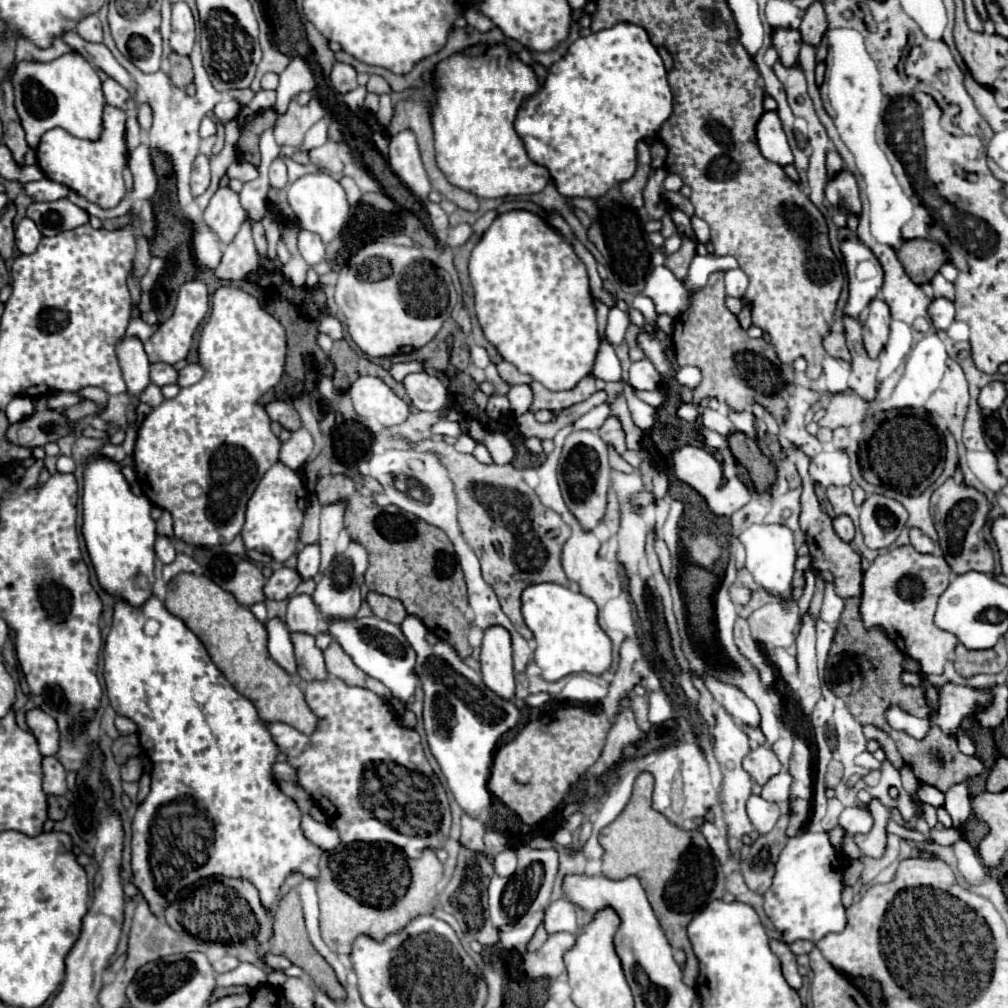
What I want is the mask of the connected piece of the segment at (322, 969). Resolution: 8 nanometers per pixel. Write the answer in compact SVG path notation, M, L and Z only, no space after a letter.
M290 890L288 894L284 894L278 900L276 906L276 914L274 914L274 926L272 926L272 938L270 938L270 952L274 954L282 954L286 956L294 966L300 966L312 980L314 984L324 990L332 1000L342 1000L344 998L344 988L338 982L334 970L328 966L328 962L324 962L324 958L320 958L320 954L316 954L312 942L308 942L308 932L304 930L304 916L300 910L300 898L296 894L296 890Z

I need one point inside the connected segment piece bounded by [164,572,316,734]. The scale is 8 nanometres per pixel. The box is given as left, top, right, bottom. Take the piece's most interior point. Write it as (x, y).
(236, 641)

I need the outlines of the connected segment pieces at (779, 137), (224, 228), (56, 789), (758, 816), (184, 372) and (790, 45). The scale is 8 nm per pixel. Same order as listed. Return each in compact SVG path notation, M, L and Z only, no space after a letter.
M766 112L760 118L756 126L756 134L758 134L758 148L766 160L776 162L780 166L794 162L786 134L782 130L782 122L776 112Z
M218 188L212 196L208 208L204 210L204 220L224 244L230 244L246 220L246 212L240 206L240 198L230 188Z
M46 756L42 760L42 770L44 770L44 792L46 794L62 796L68 792L66 772L56 756Z
M750 796L750 800L748 800L748 816L750 816L754 828L760 834L766 834L768 830L772 830L772 826L780 818L780 806L774 804L774 802L766 802L760 796Z
M186 364L180 372L178 372L178 386L192 386L202 378L204 370L200 370L198 364Z
M774 30L772 46L776 48L776 52L780 56L780 62L786 68L796 66L798 52L800 52L800 46L802 46L800 32L798 30Z

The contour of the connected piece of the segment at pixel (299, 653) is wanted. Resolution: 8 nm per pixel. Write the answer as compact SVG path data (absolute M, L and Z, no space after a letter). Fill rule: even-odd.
M290 632L290 640L294 644L294 656L296 656L296 662L298 662L300 678L306 680L306 682L326 678L328 674L324 670L322 650L316 648L314 636L304 634L304 632Z

